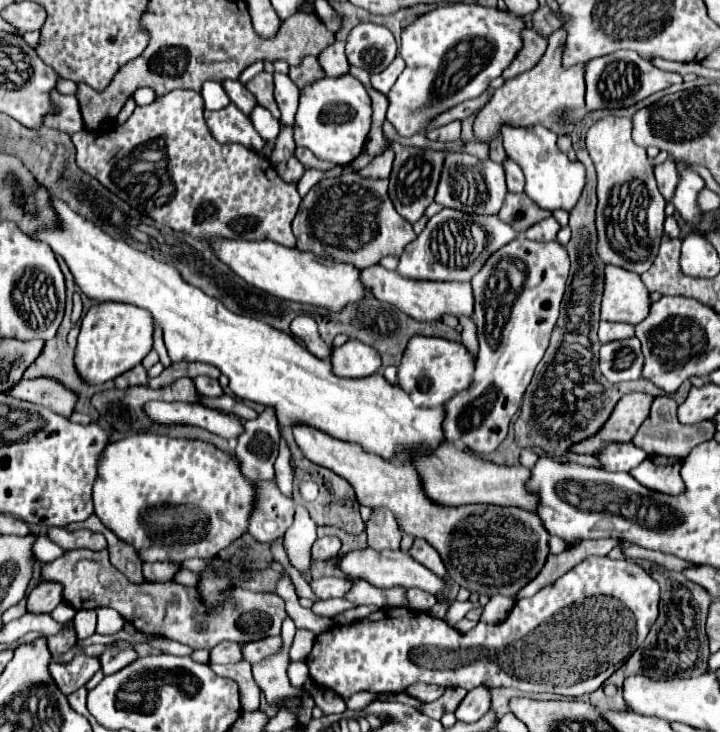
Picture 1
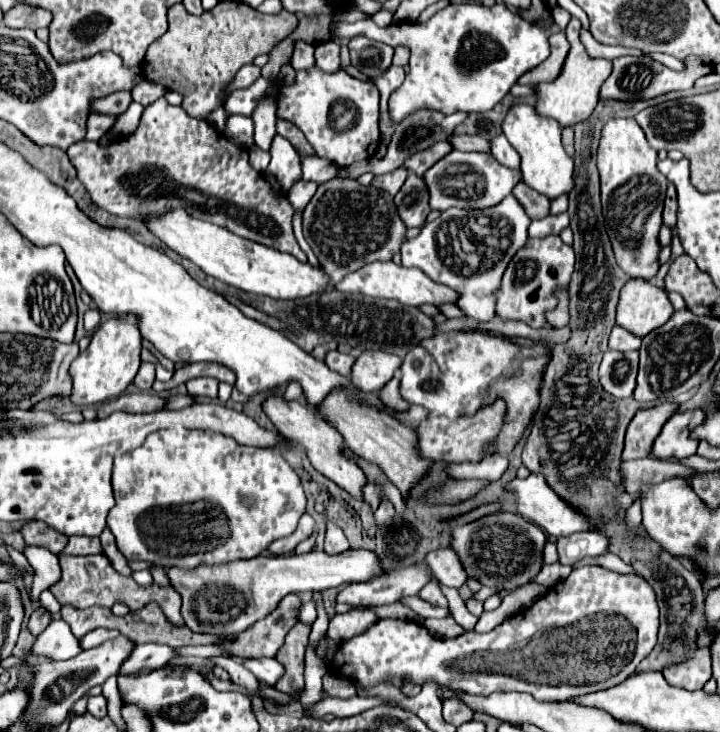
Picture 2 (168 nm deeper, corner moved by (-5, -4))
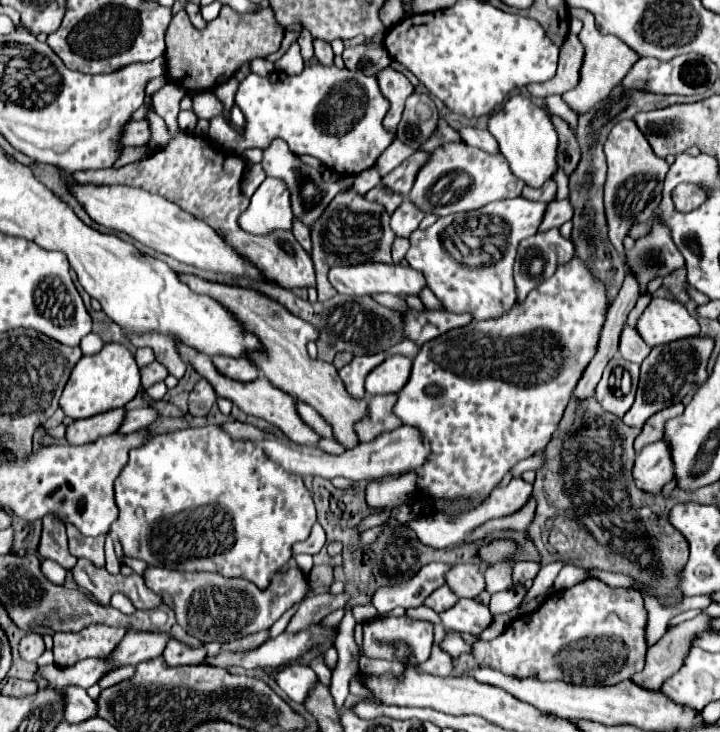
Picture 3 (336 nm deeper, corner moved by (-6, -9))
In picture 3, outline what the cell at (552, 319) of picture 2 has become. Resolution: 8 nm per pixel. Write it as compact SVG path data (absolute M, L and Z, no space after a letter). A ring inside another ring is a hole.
M574 258L562 264L550 280L544 280L522 304L514 304L512 310L498 320L470 322L468 326L426 342L414 358L408 384L400 390L394 406L394 414L398 414L404 424L420 428L424 438L432 444L430 460L416 470L420 474L418 494L424 498L472 496L474 508L488 498L518 460L542 452L562 418L576 382L596 352L604 314L604 286Z

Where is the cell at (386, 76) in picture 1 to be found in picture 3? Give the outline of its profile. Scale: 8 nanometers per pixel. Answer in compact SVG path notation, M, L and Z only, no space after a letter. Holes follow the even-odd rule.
M386 68L386 70L378 72L376 78L378 78L382 94L390 102L390 110L384 118L384 128L388 132L396 134L398 122L400 122L400 116L402 116L402 110L404 110L404 102L414 92L414 86L410 84L410 80L402 72L396 72L392 68Z

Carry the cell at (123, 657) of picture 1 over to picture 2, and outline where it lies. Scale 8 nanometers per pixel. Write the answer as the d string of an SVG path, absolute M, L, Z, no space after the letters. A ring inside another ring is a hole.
M145 643L145 645L137 645L133 649L133 653L129 655L129 659L121 665L121 675L131 675L143 667L149 669L159 669L171 663L171 659L175 659L177 653L175 649L171 649L169 645L157 645L157 643Z

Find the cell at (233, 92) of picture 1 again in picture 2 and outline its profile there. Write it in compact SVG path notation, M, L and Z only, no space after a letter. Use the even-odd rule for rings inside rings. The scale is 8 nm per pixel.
M261 103L261 107L257 107L257 111L253 113L253 121L255 121L255 145L263 151L271 149L273 137L277 135L277 117L275 117L275 109L273 103Z

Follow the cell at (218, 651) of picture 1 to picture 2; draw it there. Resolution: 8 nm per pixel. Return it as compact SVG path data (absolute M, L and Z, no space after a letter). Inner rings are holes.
M267 657L249 659L249 661L245 663L245 667L247 667L259 681L265 681L265 683L271 685L271 687L285 675L285 667L283 667L277 659L267 659Z

